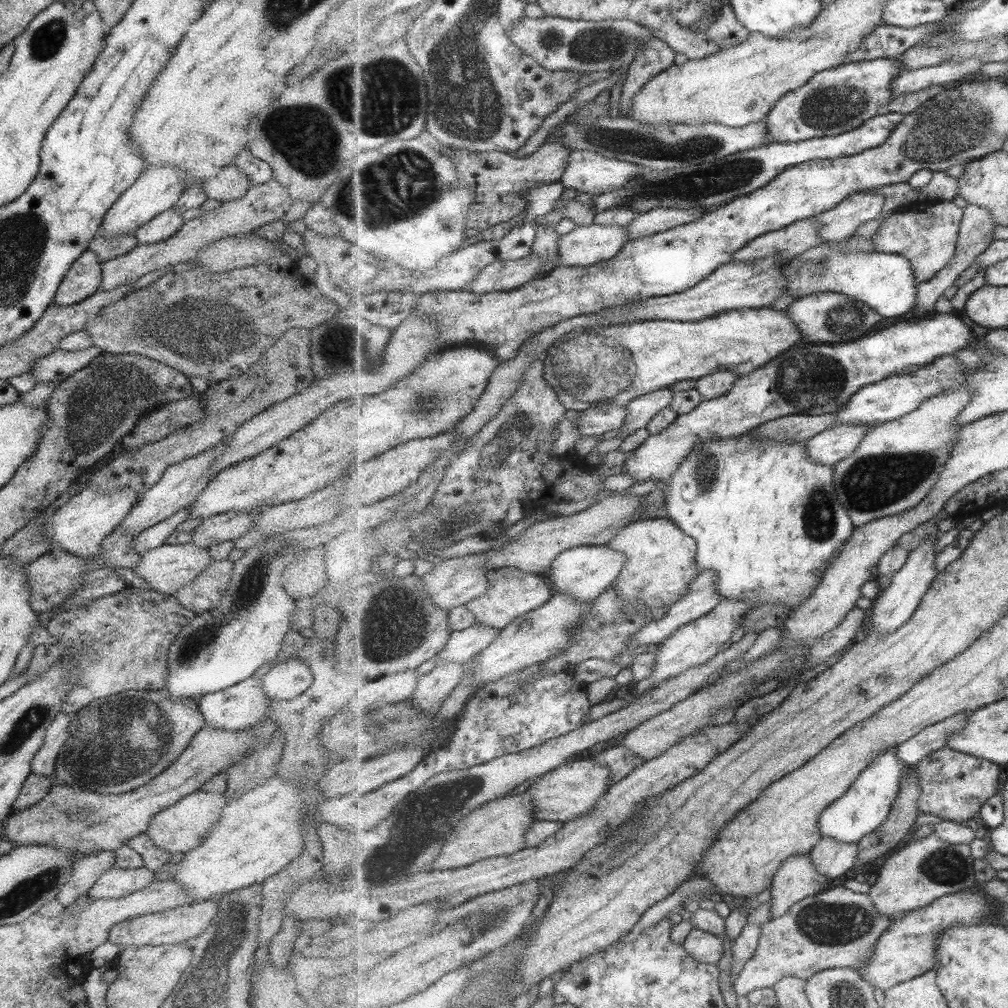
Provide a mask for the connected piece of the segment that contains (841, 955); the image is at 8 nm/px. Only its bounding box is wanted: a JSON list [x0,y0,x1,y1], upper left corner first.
[736,886,904,996]

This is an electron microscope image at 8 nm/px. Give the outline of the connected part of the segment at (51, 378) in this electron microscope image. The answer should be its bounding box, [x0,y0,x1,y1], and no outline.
[29,346,102,383]

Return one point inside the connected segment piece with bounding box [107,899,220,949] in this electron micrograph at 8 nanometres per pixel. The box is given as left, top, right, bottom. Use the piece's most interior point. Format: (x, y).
(182, 924)

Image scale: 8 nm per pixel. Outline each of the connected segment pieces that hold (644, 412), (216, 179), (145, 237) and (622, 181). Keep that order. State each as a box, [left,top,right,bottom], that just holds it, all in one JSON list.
[[620,388,675,434],[202,164,251,202],[134,208,184,244],[562,151,644,196]]

